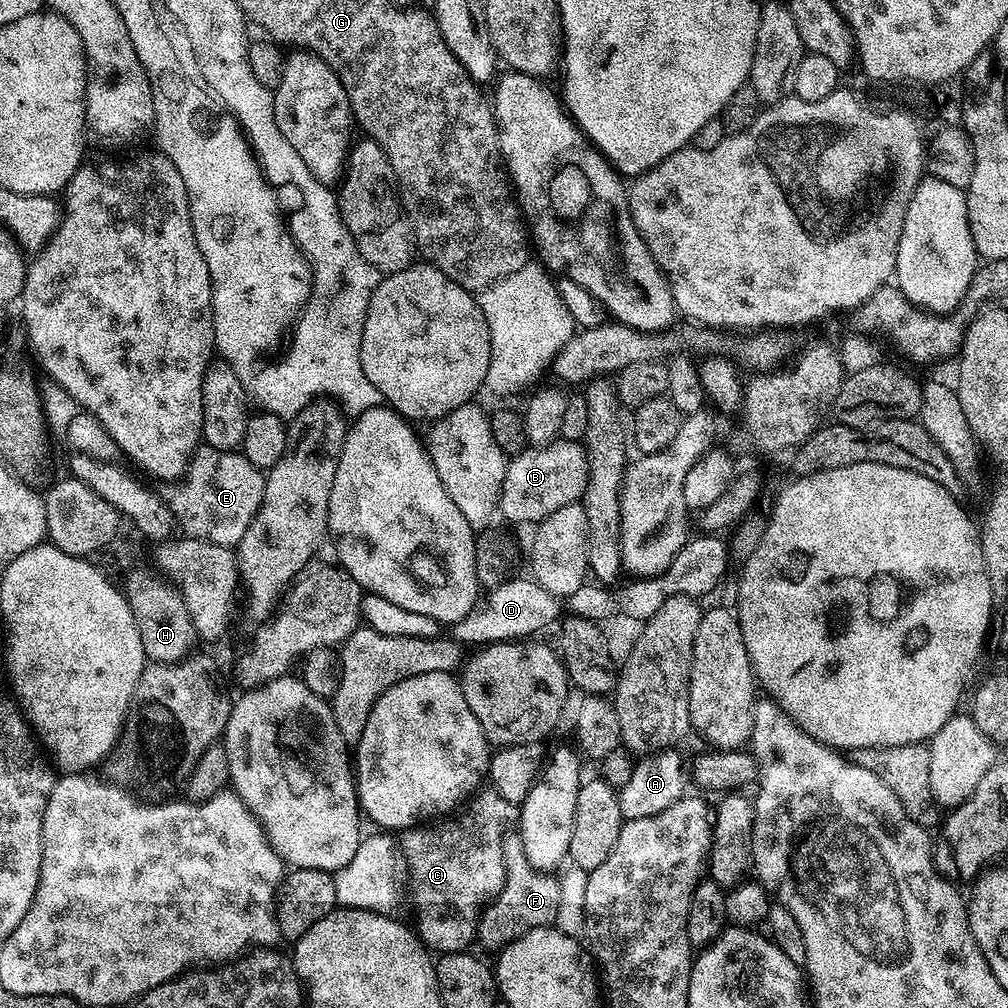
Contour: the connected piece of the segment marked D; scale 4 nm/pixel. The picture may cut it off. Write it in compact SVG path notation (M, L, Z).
M517 576L514 579L491 589L480 601L477 601L466 618L453 625L452 633L457 643L474 644L476 648L489 643L505 643L524 640L536 632L542 631L559 619L561 601L550 594L536 580Z

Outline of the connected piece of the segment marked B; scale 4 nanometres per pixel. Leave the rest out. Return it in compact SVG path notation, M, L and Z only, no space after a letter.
M557 438L550 444L529 446L509 459L498 512L512 524L535 526L554 510L583 501L587 485L588 462L583 443Z

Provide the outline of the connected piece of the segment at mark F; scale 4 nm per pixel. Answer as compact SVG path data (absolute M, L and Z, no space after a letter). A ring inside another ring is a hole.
M510 834L505 837L502 858L506 866L504 885L495 900L485 908L480 916L478 944L491 954L499 953L507 944L512 944L522 934L535 928L551 928L558 918L559 879L547 872L539 872L526 856L519 835Z

